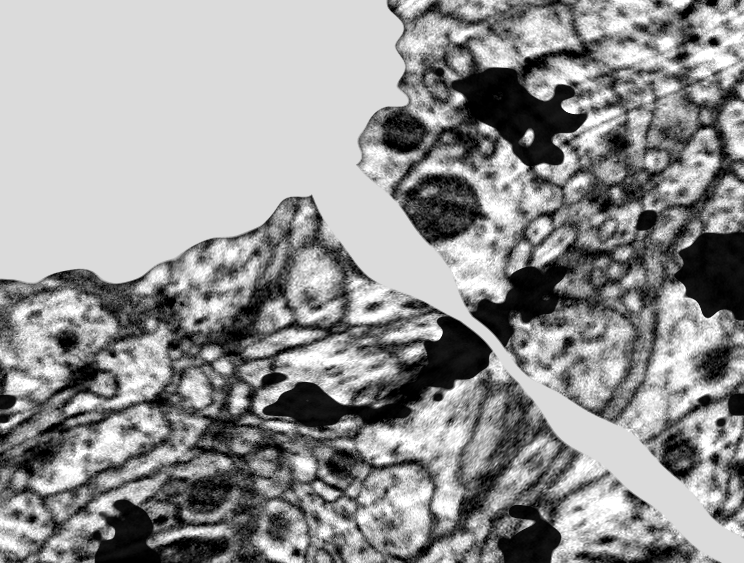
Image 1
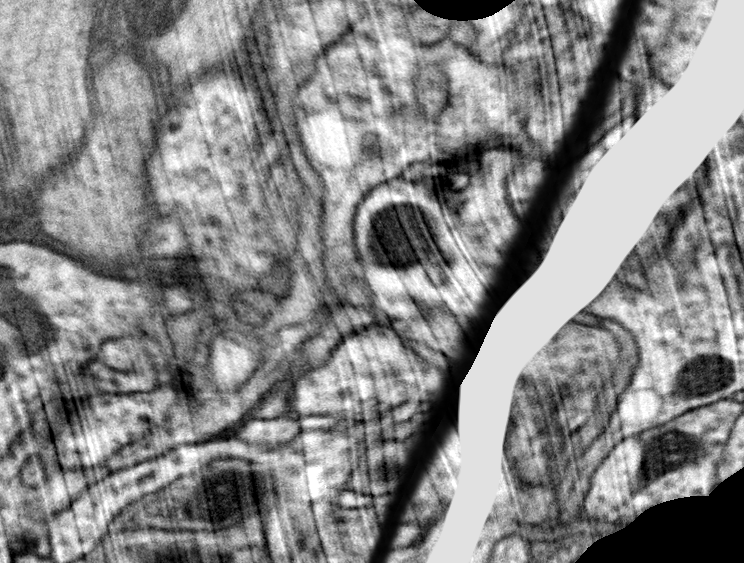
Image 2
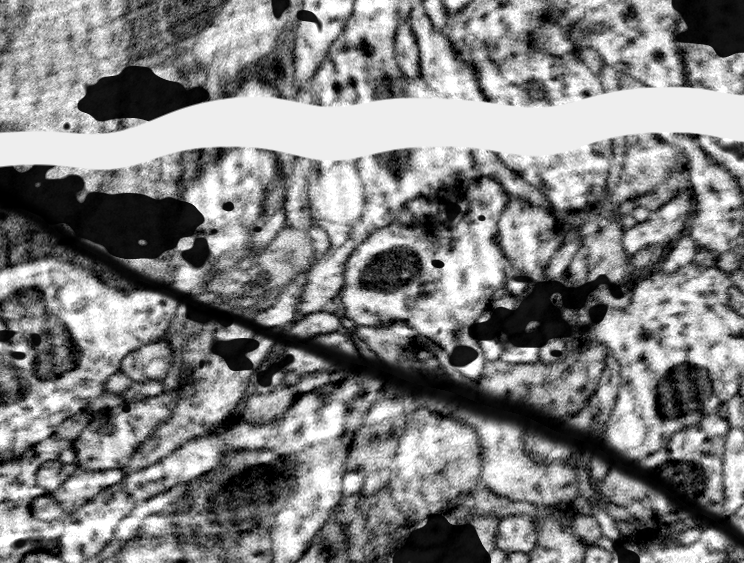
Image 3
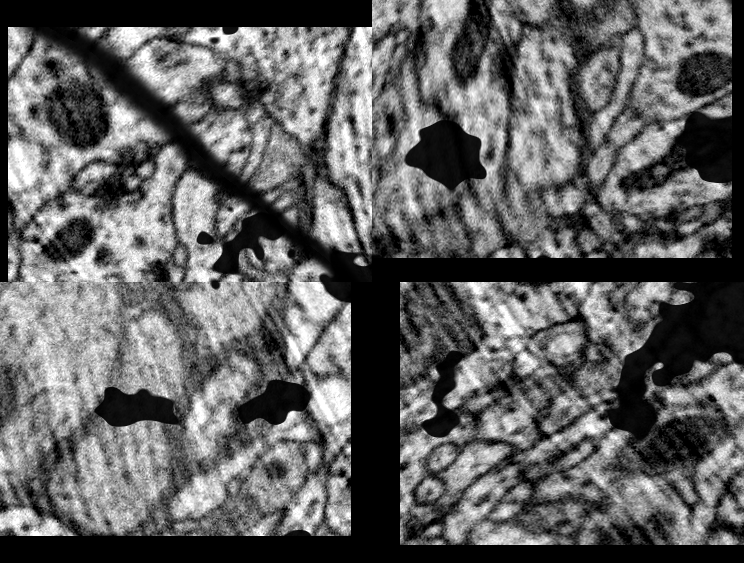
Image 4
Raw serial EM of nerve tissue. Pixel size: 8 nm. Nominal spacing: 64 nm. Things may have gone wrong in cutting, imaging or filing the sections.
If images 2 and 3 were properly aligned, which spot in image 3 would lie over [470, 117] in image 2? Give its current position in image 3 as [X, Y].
[443, 92]

